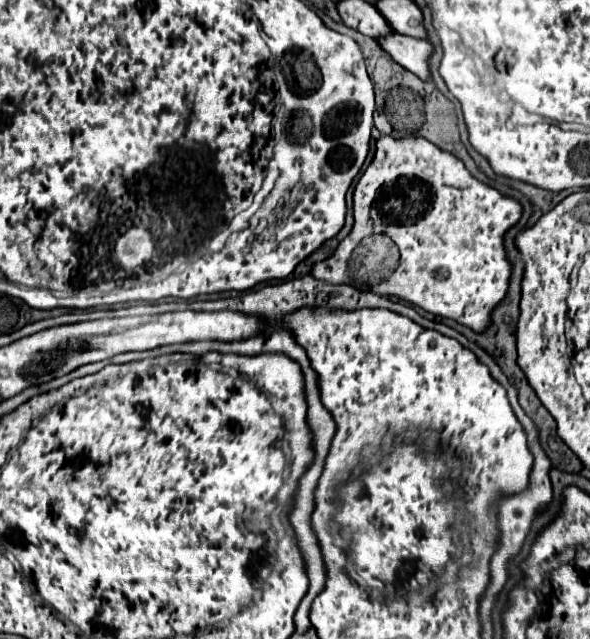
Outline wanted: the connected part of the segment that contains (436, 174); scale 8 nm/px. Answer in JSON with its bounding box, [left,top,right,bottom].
[311,135,523,333]

